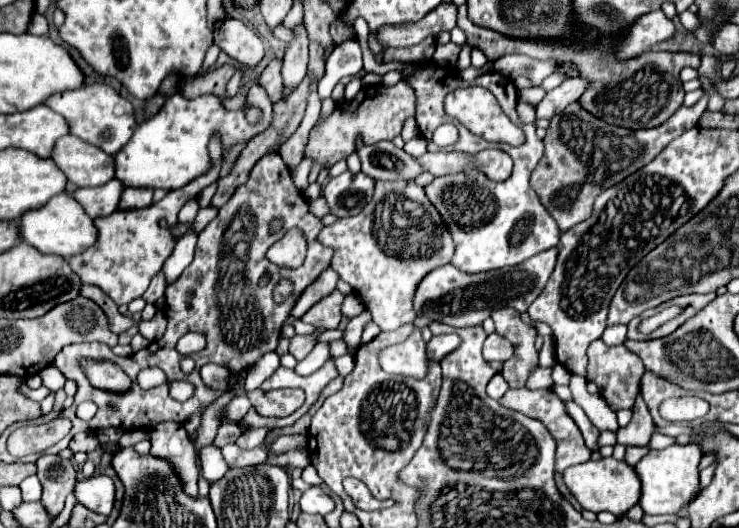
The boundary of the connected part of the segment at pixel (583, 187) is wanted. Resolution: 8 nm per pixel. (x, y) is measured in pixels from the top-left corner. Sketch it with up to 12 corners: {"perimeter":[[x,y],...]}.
{"perimeter":[[710,93],[654,129],[578,103],[550,119],[532,187],[562,231],[696,127]]}

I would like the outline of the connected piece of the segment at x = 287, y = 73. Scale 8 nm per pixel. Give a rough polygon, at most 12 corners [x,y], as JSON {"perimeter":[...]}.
{"perimeter":[[294,29],[288,43],[282,81],[286,99],[304,79],[308,37]]}

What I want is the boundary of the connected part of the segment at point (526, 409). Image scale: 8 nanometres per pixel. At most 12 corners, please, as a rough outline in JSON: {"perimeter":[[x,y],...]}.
{"perimeter":[[508,389],[502,407],[524,413],[558,441],[556,471],[584,463],[584,445],[564,403],[550,391]]}

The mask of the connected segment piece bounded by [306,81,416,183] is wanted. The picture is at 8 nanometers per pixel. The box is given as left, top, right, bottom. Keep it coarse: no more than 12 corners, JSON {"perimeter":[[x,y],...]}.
{"perimeter":[[406,81],[362,87],[318,121],[306,145],[334,165],[356,143],[392,141],[416,113]]}

